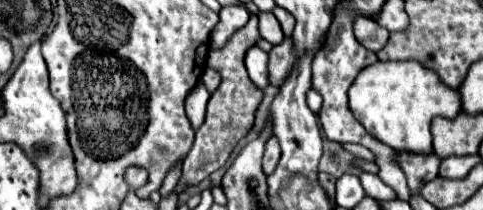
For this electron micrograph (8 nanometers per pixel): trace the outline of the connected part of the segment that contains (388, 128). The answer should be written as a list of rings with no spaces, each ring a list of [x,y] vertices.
[[[377,61],[363,69],[349,89],[349,107],[355,119],[367,129],[369,135],[393,149],[411,149],[411,153],[431,153],[431,119],[441,115],[453,119],[461,111],[461,95],[457,89],[445,85],[435,71],[423,67],[419,61]]]

